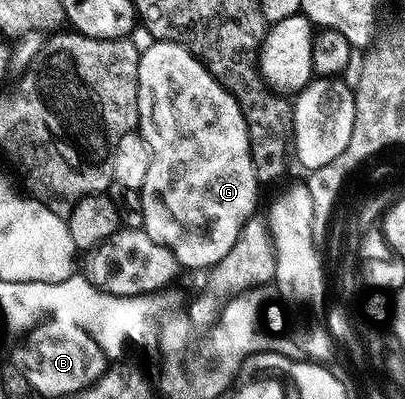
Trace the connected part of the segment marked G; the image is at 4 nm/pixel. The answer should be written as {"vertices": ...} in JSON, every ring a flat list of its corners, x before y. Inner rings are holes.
{"vertices":[[153,41,149,45,140,50,137,65,137,130,153,152,145,185,141,185,138,191,143,214,141,230,153,237,157,245,165,245,165,249,169,249,169,253,173,253,179,262,180,268,210,269,229,253,238,241,242,227,256,214,261,182,255,176,249,129,239,102,183,44]]}

